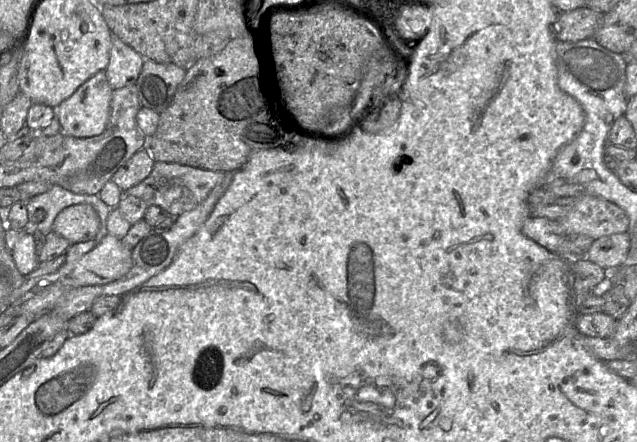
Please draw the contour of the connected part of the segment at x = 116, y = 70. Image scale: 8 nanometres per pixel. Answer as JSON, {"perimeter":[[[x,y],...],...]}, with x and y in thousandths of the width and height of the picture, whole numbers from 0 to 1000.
{"perimeter":[[[176,79],[171,145],[165,156],[177,204],[212,190],[228,133],[204,104]]]}

